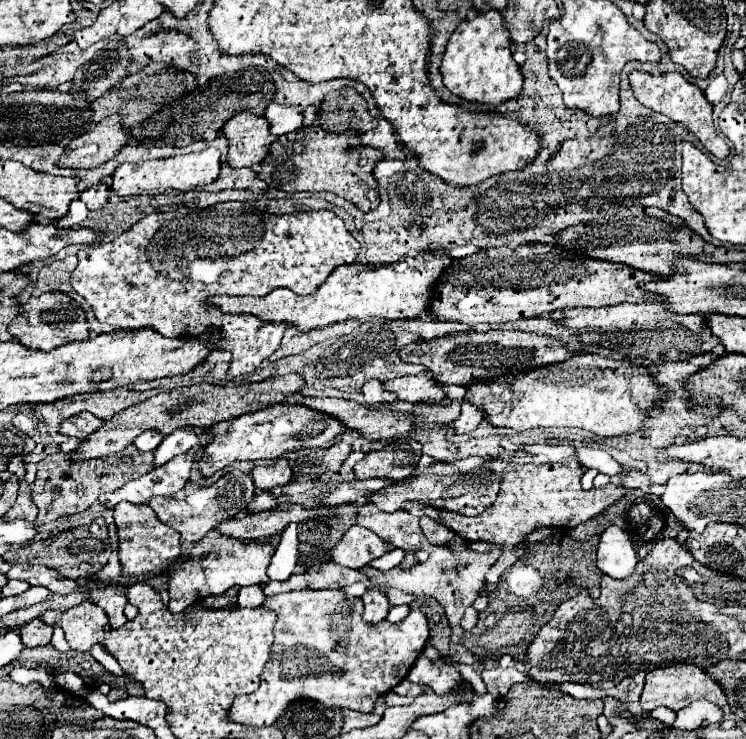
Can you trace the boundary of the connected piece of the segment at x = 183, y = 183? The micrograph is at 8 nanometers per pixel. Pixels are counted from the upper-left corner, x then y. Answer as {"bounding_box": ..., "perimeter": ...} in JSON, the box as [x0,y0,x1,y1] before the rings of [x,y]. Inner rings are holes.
{"bounding_box":[112,147,220,195],"perimeter":[[[208,147],[198,153],[188,153],[188,155],[176,155],[168,159],[158,159],[158,161],[146,161],[140,165],[132,163],[122,163],[114,171],[112,179],[112,191],[116,195],[158,195],[158,193],[168,193],[168,191],[190,191],[200,185],[212,183],[220,173],[220,151],[216,147]]]}

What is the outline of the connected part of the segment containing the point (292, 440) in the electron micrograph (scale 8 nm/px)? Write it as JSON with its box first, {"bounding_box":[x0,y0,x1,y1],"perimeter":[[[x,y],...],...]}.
{"bounding_box":[200,403,346,477],"perimeter":[[[274,403],[258,411],[250,411],[236,419],[218,423],[212,427],[214,439],[206,445],[200,459],[202,475],[210,477],[214,471],[226,467],[232,461],[246,459],[278,459],[286,451],[298,451],[306,447],[322,447],[346,431],[344,423],[332,415],[320,413],[306,405]]]}

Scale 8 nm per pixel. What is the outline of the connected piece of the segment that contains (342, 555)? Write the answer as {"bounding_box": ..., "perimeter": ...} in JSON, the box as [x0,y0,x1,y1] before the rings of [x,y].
{"bounding_box":[304,525,390,569],"perimeter":[[[352,525],[342,535],[342,539],[336,543],[336,547],[328,549],[326,553],[320,553],[320,555],[308,555],[304,561],[304,567],[318,565],[324,557],[332,557],[336,563],[340,563],[344,567],[362,569],[372,559],[384,555],[384,551],[388,551],[388,549],[390,549],[390,545],[384,543],[374,531],[364,529],[360,525]]]}

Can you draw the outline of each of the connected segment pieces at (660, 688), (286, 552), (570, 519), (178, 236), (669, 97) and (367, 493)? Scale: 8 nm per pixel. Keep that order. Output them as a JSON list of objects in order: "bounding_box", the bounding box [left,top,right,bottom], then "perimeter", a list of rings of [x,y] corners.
[{"bounding_box":[640,663,728,711],"perimeter":[[[678,663],[678,665],[670,665],[670,667],[658,667],[650,673],[646,673],[646,685],[644,685],[644,691],[642,691],[642,697],[640,697],[640,707],[644,711],[652,711],[652,709],[664,705],[664,707],[670,707],[674,711],[680,711],[680,709],[684,709],[690,703],[700,701],[700,699],[712,701],[720,707],[728,705],[728,697],[726,697],[724,689],[704,669],[700,669],[698,665]]]},{"bounding_box":[268,523,298,581],"perimeter":[[[290,523],[280,533],[280,543],[268,567],[268,577],[278,581],[288,579],[296,569],[296,561],[298,561],[298,531],[296,531],[296,523]]]},{"bounding_box":[440,457,626,545],"perimeter":[[[574,457],[562,459],[558,463],[546,463],[546,465],[532,465],[532,463],[516,465],[504,459],[486,459],[482,467],[500,479],[500,493],[496,503],[476,517],[466,517],[454,511],[440,509],[442,523],[466,541],[518,545],[518,543],[524,543],[526,535],[530,535],[540,527],[570,531],[578,523],[600,515],[606,507],[610,507],[626,493],[624,485],[614,485],[614,483],[606,485],[604,489],[584,491],[580,487],[582,465]]]},{"bounding_box":[70,201,360,377],"perimeter":[[[224,201],[206,209],[180,207],[168,213],[152,213],[114,241],[82,247],[76,253],[78,267],[74,269],[70,283],[92,305],[96,319],[114,329],[152,327],[164,337],[184,337],[202,335],[212,327],[220,327],[224,339],[218,343],[218,349],[232,353],[230,375],[238,377],[250,375],[278,349],[288,323],[264,323],[254,315],[224,313],[220,307],[208,303],[208,299],[218,295],[268,295],[278,287],[288,287],[294,293],[308,295],[316,291],[334,267],[354,263],[358,251],[360,243],[346,229],[344,221],[328,209],[272,215],[250,209],[250,203]]]},{"bounding_box":[630,71,730,159],"perimeter":[[[632,71],[630,73],[630,85],[634,89],[636,99],[646,105],[652,107],[652,111],[664,113],[668,115],[672,121],[682,123],[688,131],[692,131],[698,141],[716,157],[716,159],[726,159],[730,149],[724,143],[722,137],[718,137],[714,123],[712,123],[712,105],[708,103],[708,99],[704,97],[704,93],[690,81],[684,79],[682,73],[662,73],[662,75],[652,75],[646,71]]]},{"bounding_box":[320,479,396,505],"perimeter":[[[368,479],[368,481],[352,481],[352,483],[342,483],[328,495],[320,497],[320,505],[340,505],[340,503],[366,503],[374,493],[380,489],[388,487],[388,483],[396,483],[390,479]]]}]

